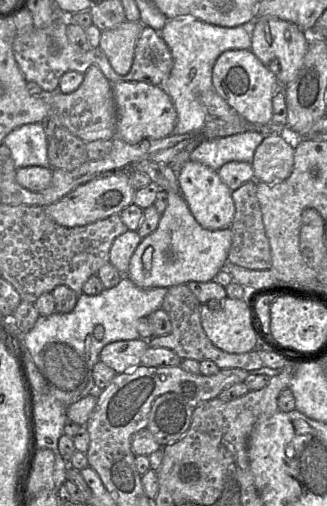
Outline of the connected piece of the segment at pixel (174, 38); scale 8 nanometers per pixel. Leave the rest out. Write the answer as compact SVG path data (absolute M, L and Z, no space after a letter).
M194 17L169 19L160 32L169 47L173 67L163 85L177 112L173 134L186 134L199 131L206 123L208 112L200 102L200 94L213 89L213 67L217 58L228 50L251 50L251 25L222 27Z

